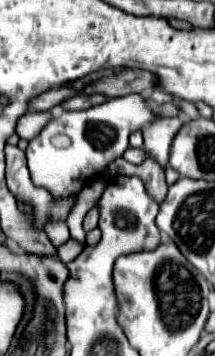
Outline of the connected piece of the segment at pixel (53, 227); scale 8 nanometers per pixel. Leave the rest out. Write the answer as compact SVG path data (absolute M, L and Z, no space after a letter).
M50 223L50 225L46 225L46 235L48 235L48 239L52 241L54 247L60 247L70 239L66 223Z

